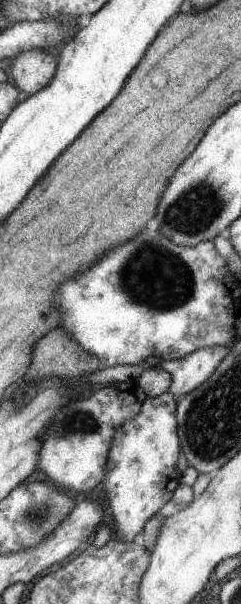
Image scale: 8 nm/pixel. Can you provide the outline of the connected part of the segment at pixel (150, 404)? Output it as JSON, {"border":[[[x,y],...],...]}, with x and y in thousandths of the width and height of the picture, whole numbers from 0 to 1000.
{"border":[[[697,647],[618,659],[598,664],[568,690],[523,699],[469,727],[432,795],[485,873],[469,891],[494,896],[560,896],[602,866],[714,826],[726,808],[751,800],[751,783],[734,776],[751,747],[730,695],[739,662]]]}

